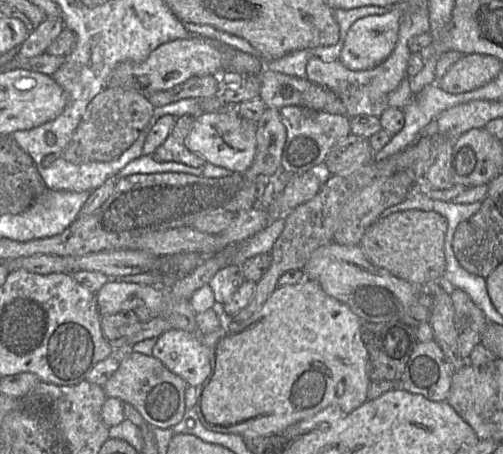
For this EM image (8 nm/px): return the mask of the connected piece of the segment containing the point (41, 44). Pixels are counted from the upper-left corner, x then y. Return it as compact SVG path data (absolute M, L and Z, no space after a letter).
M47 18L39 26L29 32L22 43L17 56L32 58L45 53L47 47L60 35L65 28L63 18Z

